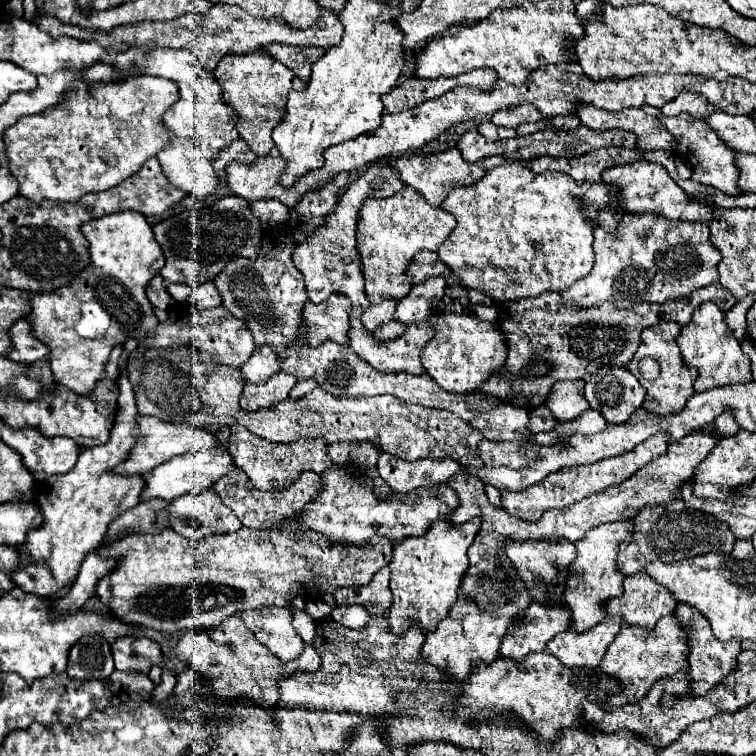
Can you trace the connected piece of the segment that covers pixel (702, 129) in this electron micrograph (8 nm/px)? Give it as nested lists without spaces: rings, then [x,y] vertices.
[[[661,114],[659,120],[667,128],[667,132],[671,132],[671,136],[677,142],[677,146],[681,150],[687,150],[687,160],[689,160],[689,166],[693,168],[691,180],[695,180],[699,184],[705,184],[705,186],[713,186],[713,188],[721,190],[723,194],[727,194],[727,196],[739,196],[739,194],[743,194],[743,190],[737,186],[737,180],[739,180],[739,168],[735,164],[737,152],[731,150],[711,130],[711,126],[705,124],[705,120],[697,120],[697,118],[689,116],[689,114],[679,114],[679,116],[673,116],[673,118]]]

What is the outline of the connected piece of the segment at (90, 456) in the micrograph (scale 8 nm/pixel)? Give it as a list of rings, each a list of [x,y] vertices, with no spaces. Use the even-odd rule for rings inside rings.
[[[127,363],[119,377],[118,388],[121,394],[117,399],[117,418],[111,430],[111,440],[101,446],[83,448],[77,464],[67,474],[51,476],[41,486],[37,502],[43,510],[45,522],[41,528],[27,532],[25,542],[19,546],[19,568],[11,574],[13,584],[23,592],[53,596],[61,588],[71,586],[85,554],[103,544],[109,524],[139,502],[145,488],[143,476],[121,476],[111,472],[111,468],[129,456],[129,450],[133,448],[131,444],[135,444],[139,434],[135,422],[135,394],[127,378]]]

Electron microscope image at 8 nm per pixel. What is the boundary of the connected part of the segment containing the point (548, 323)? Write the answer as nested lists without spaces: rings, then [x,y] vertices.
[[[711,284],[707,288],[691,292],[687,300],[667,300],[667,304],[637,304],[635,308],[619,308],[617,304],[575,308],[575,304],[563,304],[563,298],[555,292],[545,292],[536,298],[523,298],[519,302],[505,304],[501,308],[499,328],[509,342],[507,368],[511,372],[519,372],[521,368],[527,368],[531,358],[537,356],[549,360],[553,368],[547,376],[515,380],[515,398],[511,398],[513,382],[501,376],[483,382],[479,390],[505,402],[513,402],[515,406],[539,408],[539,404],[547,400],[547,394],[557,380],[587,380],[587,376],[603,366],[627,366],[631,362],[631,356],[635,356],[639,348],[641,332],[645,328],[657,322],[677,322],[685,326],[689,324],[689,316],[693,314],[693,310],[703,300],[715,300],[723,312],[733,308],[733,304],[737,302],[727,288],[721,288],[721,284]]]

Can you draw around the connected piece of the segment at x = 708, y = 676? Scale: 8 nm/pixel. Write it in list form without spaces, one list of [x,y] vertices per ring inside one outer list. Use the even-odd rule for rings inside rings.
[[[691,632],[689,636],[691,694],[703,696],[715,688],[731,672],[731,668],[735,668],[741,642],[719,642],[711,632]]]

